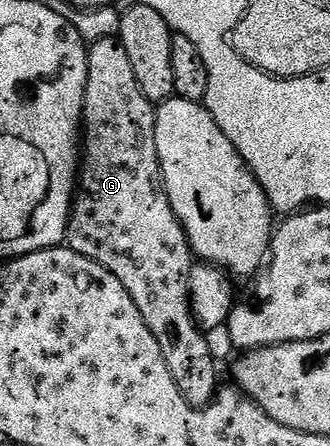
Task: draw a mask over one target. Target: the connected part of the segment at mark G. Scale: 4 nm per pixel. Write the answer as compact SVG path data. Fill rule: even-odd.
M106 37L88 44L88 77L86 78L86 98L84 99L84 119L82 121L82 159L78 164L78 183L74 189L74 199L72 201L72 212L68 215L68 235L66 237L67 247L73 248L79 256L90 258L98 262L134 298L134 306L138 306L138 314L150 326L150 334L162 346L162 358L166 358L166 370L170 370L170 378L174 378L174 386L186 398L186 402L192 408L205 409L213 403L218 396L218 385L221 383L220 376L216 373L216 360L212 357L212 348L208 345L209 337L201 332L194 322L190 304L188 302L188 275L194 263L194 253L188 245L188 235L184 232L184 227L180 225L180 220L174 214L174 210L168 201L168 195L164 189L164 177L160 175L160 159L158 158L158 146L156 145L156 109L157 105L151 104L138 90L138 78L134 78L134 69L130 66L130 58L126 55L126 46L117 37Z

